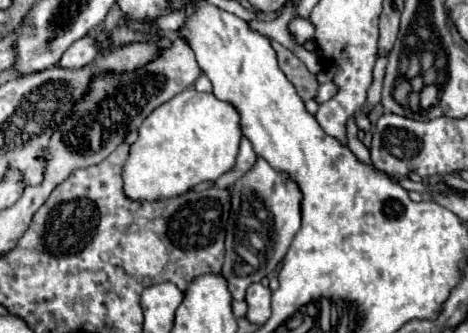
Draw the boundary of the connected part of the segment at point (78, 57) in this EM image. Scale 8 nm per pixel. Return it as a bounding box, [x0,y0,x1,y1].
[60,35,98,69]

